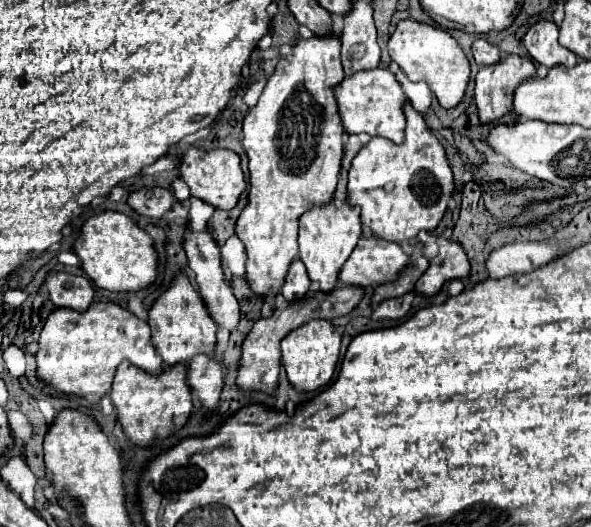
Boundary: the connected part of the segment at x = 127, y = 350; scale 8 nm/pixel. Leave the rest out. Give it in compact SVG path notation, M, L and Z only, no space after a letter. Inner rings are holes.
M94 302L88 312L58 308L48 316L38 338L36 376L54 390L86 398L90 406L96 406L110 392L114 372L122 360L154 376L162 372L162 360L152 350L150 326L146 322L118 304L106 302Z

